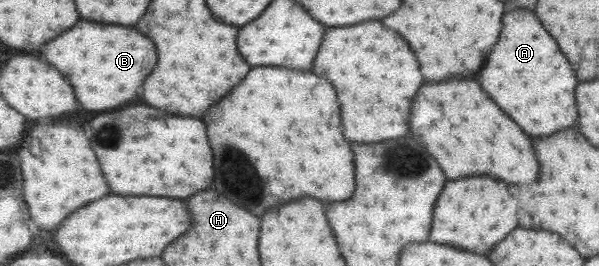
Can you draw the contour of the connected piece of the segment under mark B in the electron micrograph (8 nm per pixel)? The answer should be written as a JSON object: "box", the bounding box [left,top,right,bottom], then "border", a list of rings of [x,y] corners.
{"box":[41,20,157,110],"border":[[[81,20],[77,28],[61,34],[57,40],[51,40],[41,48],[41,54],[73,80],[73,88],[77,88],[77,96],[81,96],[81,106],[85,110],[111,110],[127,104],[137,96],[139,86],[157,64],[153,42],[137,30],[87,20]]]}

